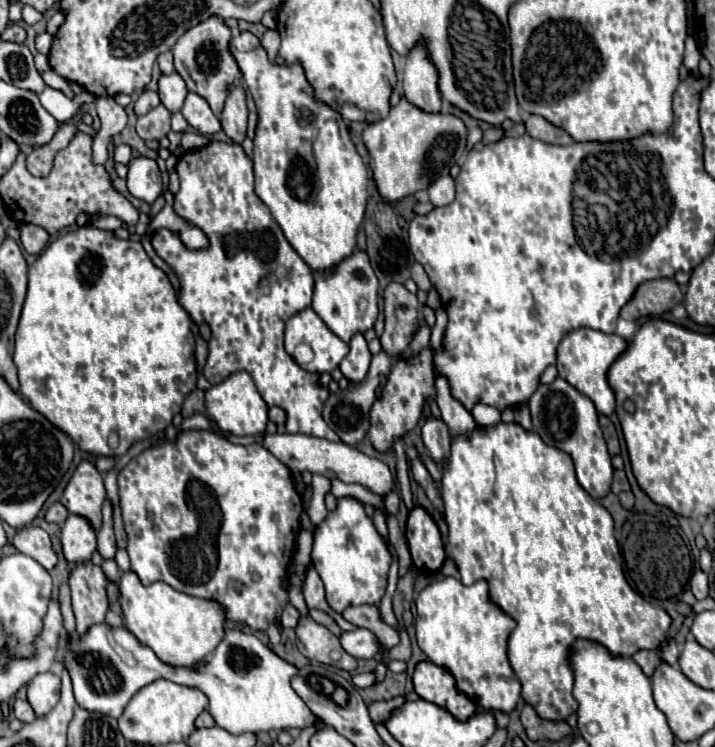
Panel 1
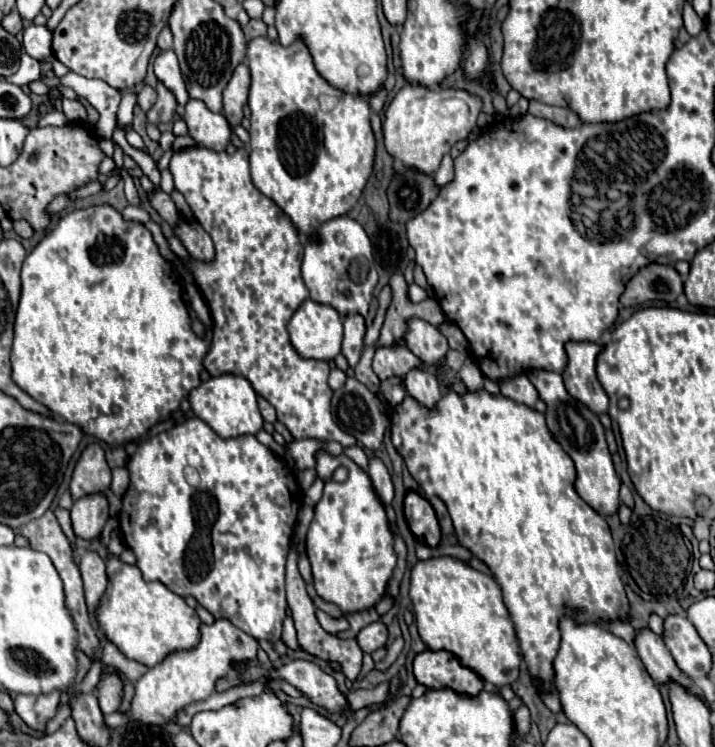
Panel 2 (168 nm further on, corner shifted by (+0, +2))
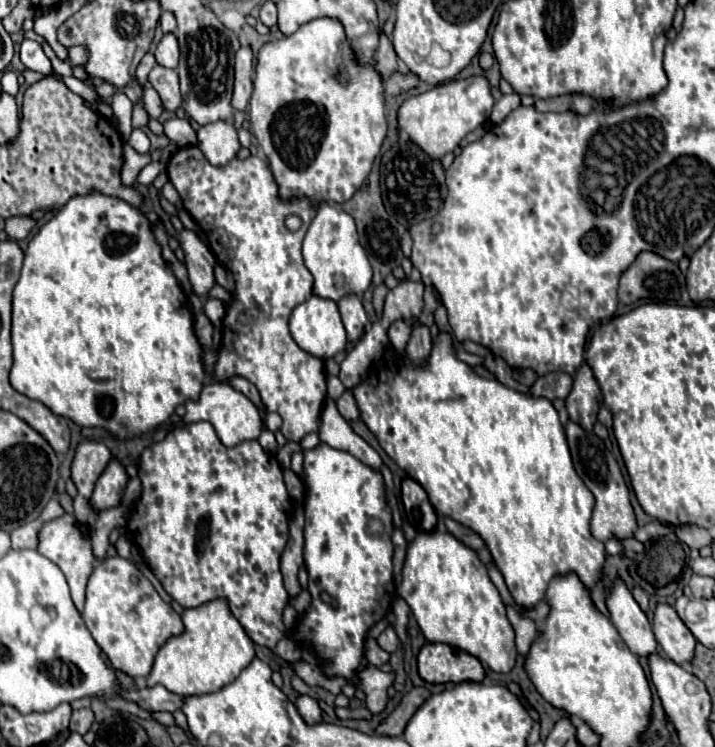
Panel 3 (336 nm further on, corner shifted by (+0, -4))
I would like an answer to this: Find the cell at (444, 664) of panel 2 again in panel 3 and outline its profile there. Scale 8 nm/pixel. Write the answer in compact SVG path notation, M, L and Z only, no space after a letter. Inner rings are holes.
M425 643L419 653L419 675L427 683L483 681L481 661L447 643Z

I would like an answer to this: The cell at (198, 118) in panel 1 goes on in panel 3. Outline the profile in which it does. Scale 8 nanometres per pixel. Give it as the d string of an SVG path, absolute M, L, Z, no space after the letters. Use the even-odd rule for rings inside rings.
M215 121L205 127L199 127L197 141L197 147L201 149L205 159L215 167L227 165L241 149L237 129L229 121Z

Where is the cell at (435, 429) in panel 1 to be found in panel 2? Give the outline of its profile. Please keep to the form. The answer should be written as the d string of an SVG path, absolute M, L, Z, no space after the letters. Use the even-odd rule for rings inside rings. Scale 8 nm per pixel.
M413 369L405 375L405 387L407 387L407 393L427 409L433 409L441 397L437 377L421 369Z

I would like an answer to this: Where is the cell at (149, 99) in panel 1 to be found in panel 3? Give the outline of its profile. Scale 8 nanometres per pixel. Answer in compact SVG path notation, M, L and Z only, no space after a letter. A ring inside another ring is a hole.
M145 87L145 91L143 91L143 103L145 103L145 109L147 109L149 117L159 119L159 115L163 113L163 103L161 103L159 93L153 87Z

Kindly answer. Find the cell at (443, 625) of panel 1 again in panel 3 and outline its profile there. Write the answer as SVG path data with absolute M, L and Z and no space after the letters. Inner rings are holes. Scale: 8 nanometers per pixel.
M433 529L431 533L425 533L425 531L417 533L417 537L407 547L402 582L397 587L397 593L407 601L411 614L419 623L427 641L447 643L461 651L467 651L497 673L507 673L513 669L517 659L515 633L505 615L505 605L501 601L501 595L493 585L493 581L489 579L487 567L481 563L477 553L465 543L457 541L451 533L437 531L437 529Z

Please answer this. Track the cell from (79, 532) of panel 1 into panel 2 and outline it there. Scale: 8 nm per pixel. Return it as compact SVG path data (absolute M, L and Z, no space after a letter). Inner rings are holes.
M101 495L83 497L81 501L75 501L71 507L71 523L77 537L91 541L101 535L103 525L109 519L109 505L107 499Z

